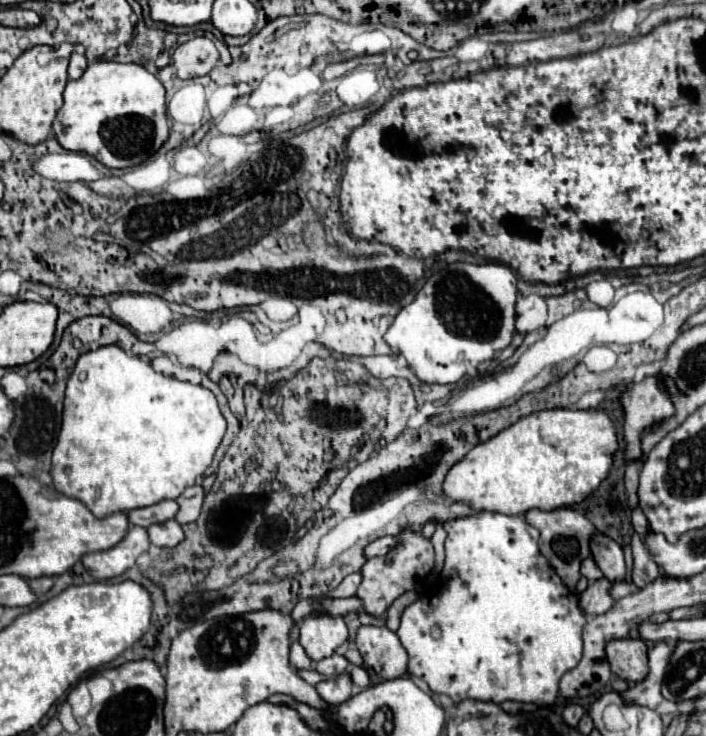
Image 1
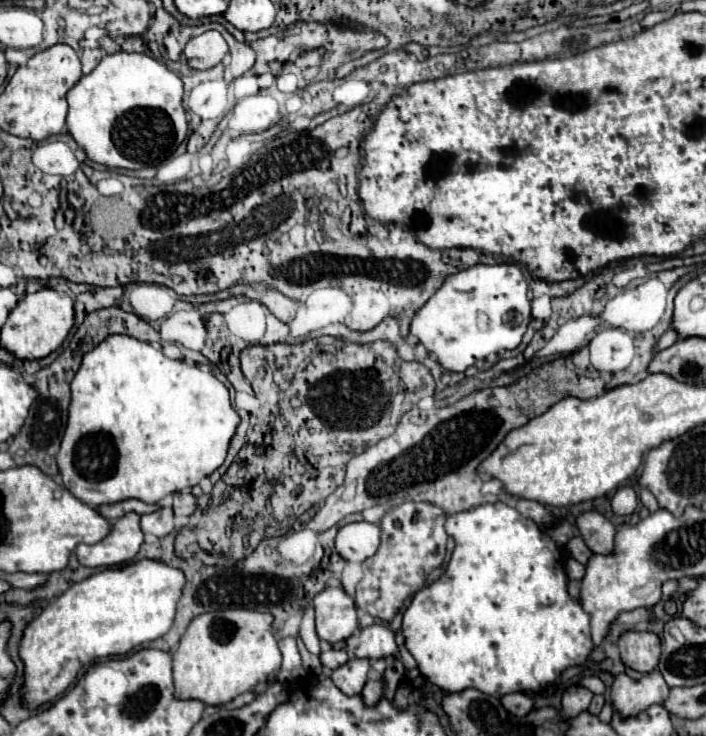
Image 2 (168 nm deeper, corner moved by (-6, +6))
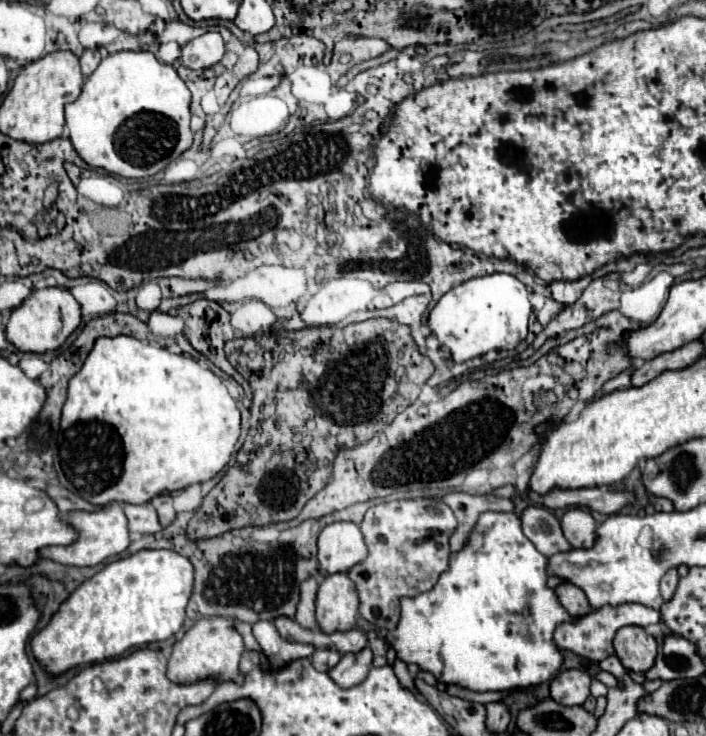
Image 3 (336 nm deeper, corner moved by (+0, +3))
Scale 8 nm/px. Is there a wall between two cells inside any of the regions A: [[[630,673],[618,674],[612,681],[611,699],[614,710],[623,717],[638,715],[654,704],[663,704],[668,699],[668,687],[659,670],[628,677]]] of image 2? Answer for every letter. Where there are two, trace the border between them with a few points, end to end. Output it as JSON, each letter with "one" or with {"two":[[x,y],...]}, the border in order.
{"A":"one"}

